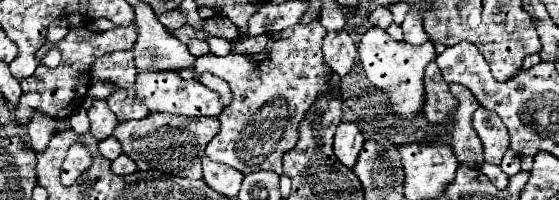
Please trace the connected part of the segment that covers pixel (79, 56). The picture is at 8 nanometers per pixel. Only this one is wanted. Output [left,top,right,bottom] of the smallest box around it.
[17,25,137,123]

